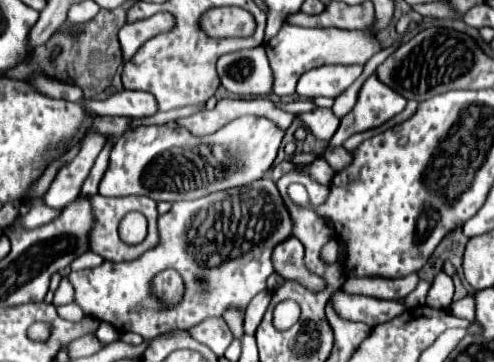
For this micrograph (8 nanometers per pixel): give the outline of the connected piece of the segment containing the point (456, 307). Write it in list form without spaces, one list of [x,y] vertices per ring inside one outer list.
[[[465,296],[465,298],[457,300],[457,302],[453,302],[453,304],[449,306],[449,310],[451,310],[451,314],[455,314],[455,316],[459,316],[459,318],[473,320],[473,316],[475,316],[475,302],[473,302],[471,296]]]

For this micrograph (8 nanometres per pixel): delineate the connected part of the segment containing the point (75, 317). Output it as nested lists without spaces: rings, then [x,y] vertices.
[[[67,304],[67,306],[59,306],[57,308],[57,314],[63,318],[63,320],[69,320],[69,322],[81,322],[83,320],[83,312],[81,308],[73,306],[73,304]]]

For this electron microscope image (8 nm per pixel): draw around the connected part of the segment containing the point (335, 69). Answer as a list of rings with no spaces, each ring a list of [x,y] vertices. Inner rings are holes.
[[[321,66],[309,70],[299,78],[297,94],[305,98],[337,98],[341,96],[363,72],[363,66]]]

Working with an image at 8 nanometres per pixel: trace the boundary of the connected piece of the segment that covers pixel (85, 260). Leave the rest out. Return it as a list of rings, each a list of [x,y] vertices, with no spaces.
[[[85,252],[81,256],[77,256],[73,262],[71,262],[71,270],[85,270],[85,268],[95,268],[103,264],[103,258],[95,252]]]

